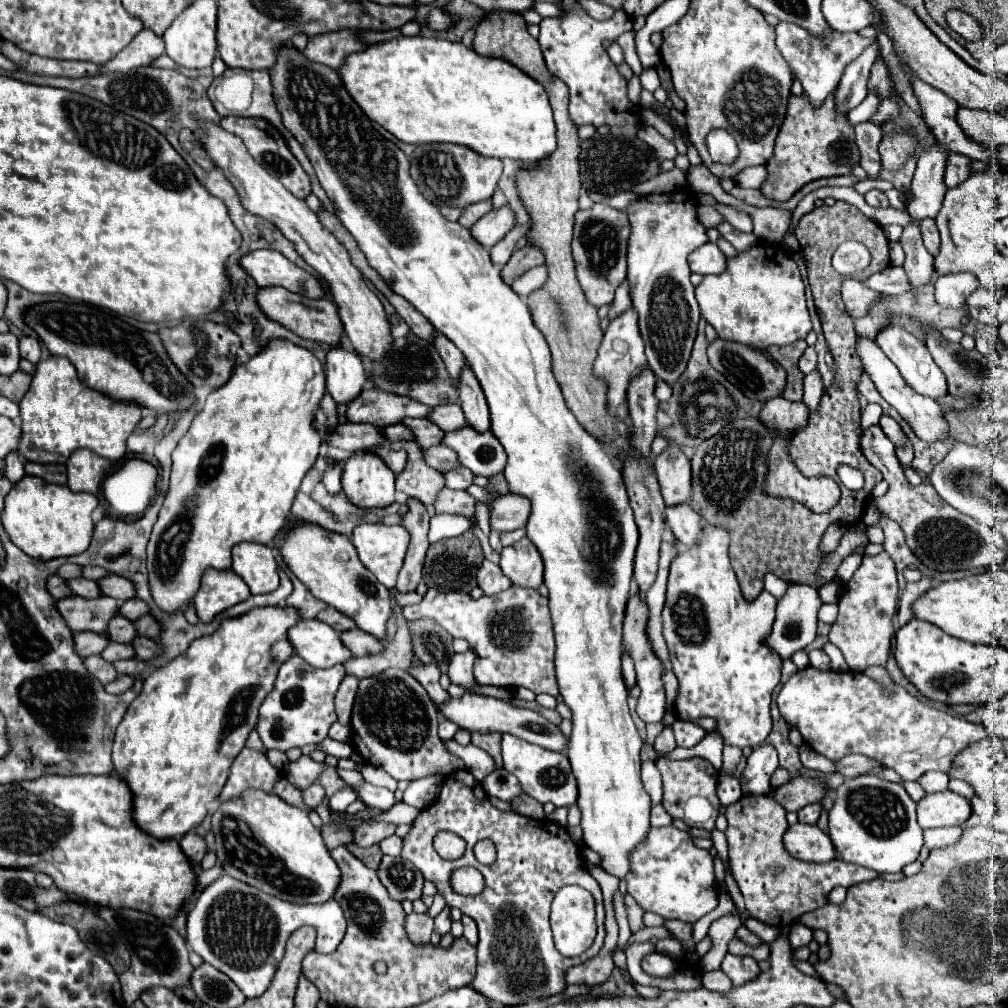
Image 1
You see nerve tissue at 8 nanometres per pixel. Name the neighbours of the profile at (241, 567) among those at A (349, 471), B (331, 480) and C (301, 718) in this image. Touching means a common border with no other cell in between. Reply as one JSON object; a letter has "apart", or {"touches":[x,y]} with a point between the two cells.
{"A":"apart","B":"apart","C":"apart"}

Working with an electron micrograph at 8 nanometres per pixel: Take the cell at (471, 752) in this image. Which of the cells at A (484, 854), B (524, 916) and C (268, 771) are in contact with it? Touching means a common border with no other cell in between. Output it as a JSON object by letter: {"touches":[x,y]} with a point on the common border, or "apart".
{"A":"apart","B":{"touches":[473,775]},"C":"apart"}

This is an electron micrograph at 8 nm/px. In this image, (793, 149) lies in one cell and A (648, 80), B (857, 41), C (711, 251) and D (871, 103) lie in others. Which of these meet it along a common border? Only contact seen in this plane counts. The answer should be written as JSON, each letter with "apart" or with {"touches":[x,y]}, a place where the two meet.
{"A":"apart","B":{"touches":[823,101]},"C":"apart","D":{"touches":[848,119]}}

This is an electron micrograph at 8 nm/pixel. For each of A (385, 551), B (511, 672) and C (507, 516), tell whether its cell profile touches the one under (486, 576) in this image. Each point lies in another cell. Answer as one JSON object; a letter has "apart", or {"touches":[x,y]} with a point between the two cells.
{"A":"apart","B":{"touches":[497,593]},"C":"apart"}

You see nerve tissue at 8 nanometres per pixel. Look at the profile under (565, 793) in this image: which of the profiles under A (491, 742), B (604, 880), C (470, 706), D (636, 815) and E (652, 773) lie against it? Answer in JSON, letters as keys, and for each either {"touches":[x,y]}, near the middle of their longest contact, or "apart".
{"A":{"touches":[500,751]},"B":"apart","C":{"touches":[533,743]},"D":{"touches":[573,776]},"E":"apart"}

